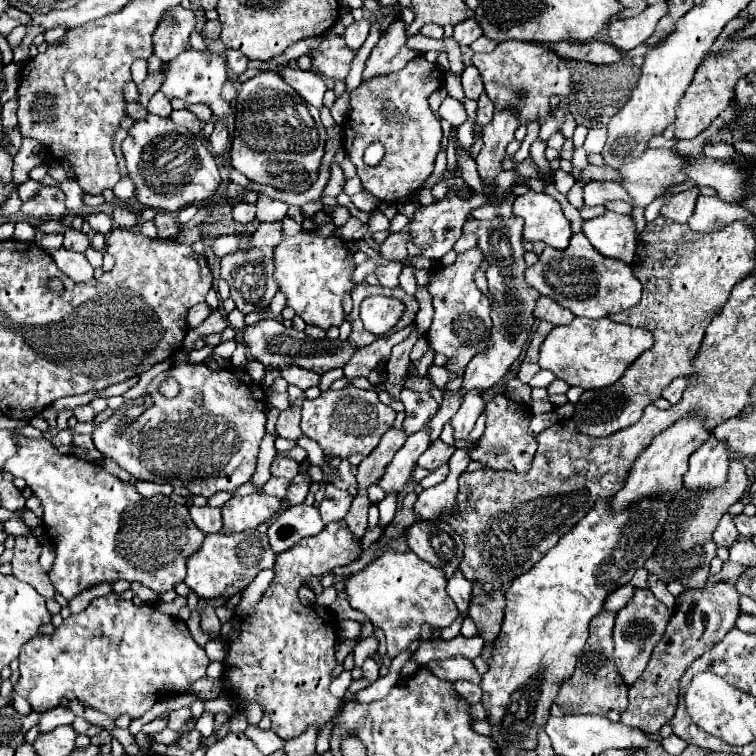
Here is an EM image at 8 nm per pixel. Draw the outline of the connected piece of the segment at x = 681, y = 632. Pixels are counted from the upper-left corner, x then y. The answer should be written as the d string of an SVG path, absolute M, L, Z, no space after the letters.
M728 560L724 562L724 568L716 576L710 576L702 588L686 590L682 594L682 604L676 606L676 614L672 616L660 644L654 648L648 668L638 678L638 682L630 686L630 704L628 710L622 712L622 724L640 728L646 734L656 734L664 724L672 720L678 708L680 678L696 658L720 642L736 624L736 618L740 614L740 594L736 590L736 580L744 574L744 570L744 566Z

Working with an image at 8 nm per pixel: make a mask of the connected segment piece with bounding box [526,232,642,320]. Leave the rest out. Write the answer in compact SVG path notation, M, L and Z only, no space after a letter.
M582 232L570 238L570 246L566 250L546 248L540 254L538 262L526 270L526 282L540 294L550 296L552 300L568 308L574 316L592 320L604 318L612 312L624 312L636 306L642 296L642 286L634 278L632 266L596 252Z

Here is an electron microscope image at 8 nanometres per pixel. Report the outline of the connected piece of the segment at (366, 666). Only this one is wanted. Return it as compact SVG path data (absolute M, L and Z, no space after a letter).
M368 658L364 664L362 664L362 670L364 670L364 678L368 680L368 682L374 682L374 680L378 680L378 664L372 660L372 658Z

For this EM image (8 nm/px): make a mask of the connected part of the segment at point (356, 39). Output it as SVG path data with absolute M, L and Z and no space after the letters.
M368 20L352 22L352 24L346 28L346 32L344 32L344 42L346 42L346 46L356 52L356 50L364 44L368 32L370 32L370 22L368 22Z

